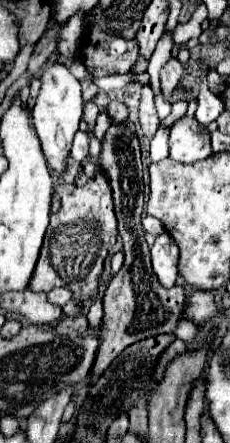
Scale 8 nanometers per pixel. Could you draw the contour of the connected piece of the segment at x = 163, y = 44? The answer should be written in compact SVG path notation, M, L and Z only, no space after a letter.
M161 37L161 41L157 43L155 53L153 53L153 55L151 55L151 59L149 59L147 73L151 75L151 89L153 89L153 93L155 93L155 95L159 95L159 93L161 93L159 71L161 71L163 63L167 63L167 61L169 61L169 57L171 57L171 47L173 47L171 39L169 39L169 37Z

